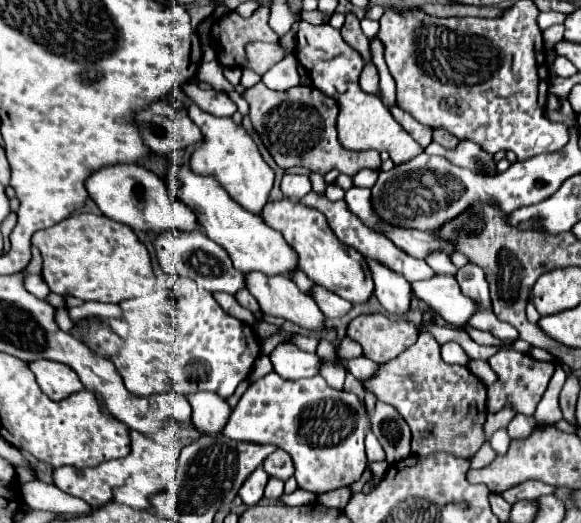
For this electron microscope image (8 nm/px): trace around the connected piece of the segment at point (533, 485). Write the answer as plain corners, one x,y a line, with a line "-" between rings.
528,480
528,482
522,482
506,492
502,492
502,498
508,502
508,504
514,504
518,500
538,500
546,494
554,494
556,488
550,486
550,484
542,484
542,482
536,482
536,480

